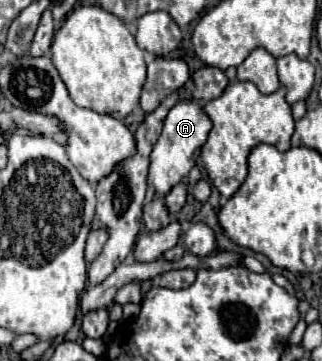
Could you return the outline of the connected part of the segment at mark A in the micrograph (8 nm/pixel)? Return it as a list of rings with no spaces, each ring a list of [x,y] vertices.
[[[179,101],[165,117],[163,131],[153,145],[151,151],[151,163],[149,163],[149,173],[147,173],[147,185],[155,189],[157,197],[165,197],[183,177],[189,175],[191,167],[195,165],[201,145],[207,139],[207,133],[211,129],[211,121],[207,115],[201,111],[201,107],[195,101]]]

